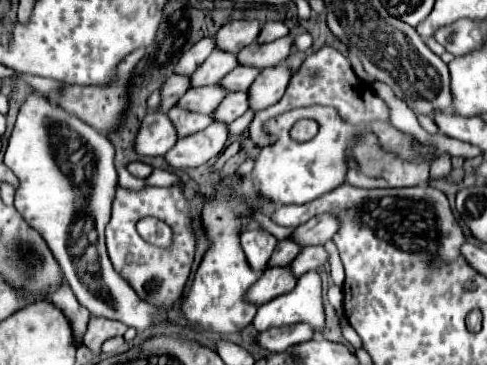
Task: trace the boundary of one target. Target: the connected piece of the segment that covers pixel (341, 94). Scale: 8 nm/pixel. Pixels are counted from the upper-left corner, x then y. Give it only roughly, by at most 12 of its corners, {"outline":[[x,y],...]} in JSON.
{"outline":[[311,53],[275,105],[255,113],[253,143],[273,135],[267,119],[311,103],[331,105],[359,125],[389,121],[347,57]]}

